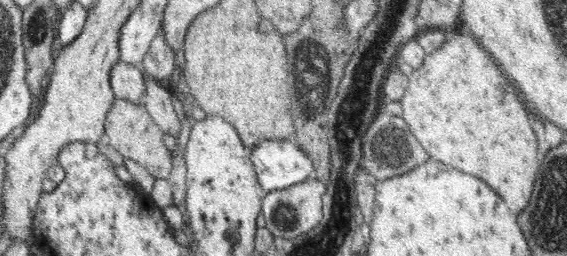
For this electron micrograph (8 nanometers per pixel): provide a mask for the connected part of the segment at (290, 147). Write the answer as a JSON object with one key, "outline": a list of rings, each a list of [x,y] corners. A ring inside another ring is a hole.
{"outline":[[[294,139],[259,142],[251,148],[251,161],[263,194],[294,186],[315,174],[313,162],[300,150]]]}

